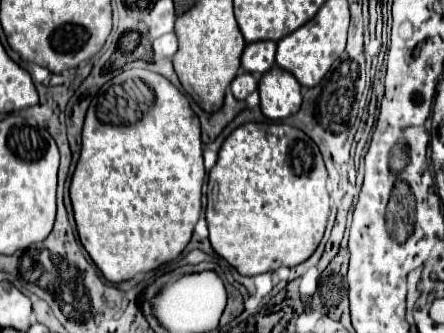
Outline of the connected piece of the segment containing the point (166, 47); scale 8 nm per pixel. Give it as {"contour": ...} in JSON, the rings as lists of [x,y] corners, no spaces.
{"contour":[[[174,33],[164,35],[162,39],[154,41],[154,57],[172,57],[176,53],[176,41]]]}

